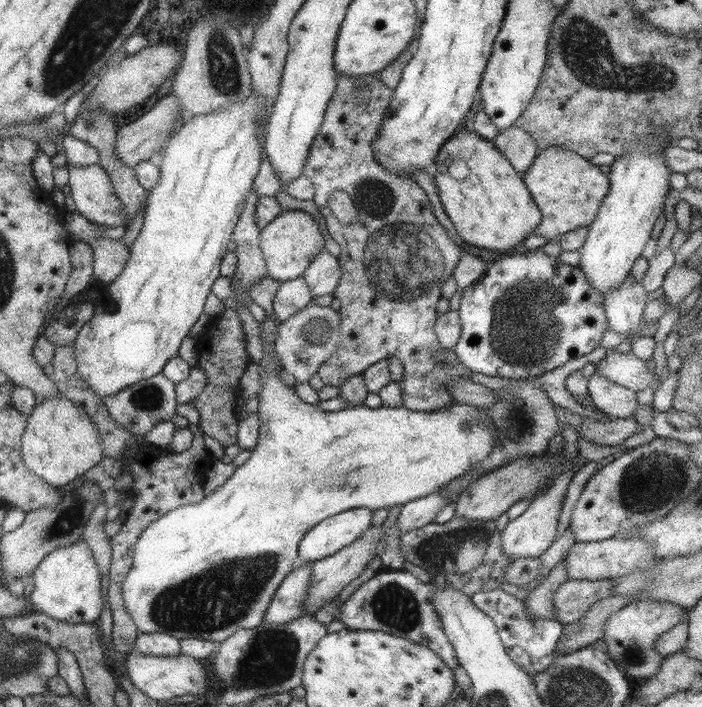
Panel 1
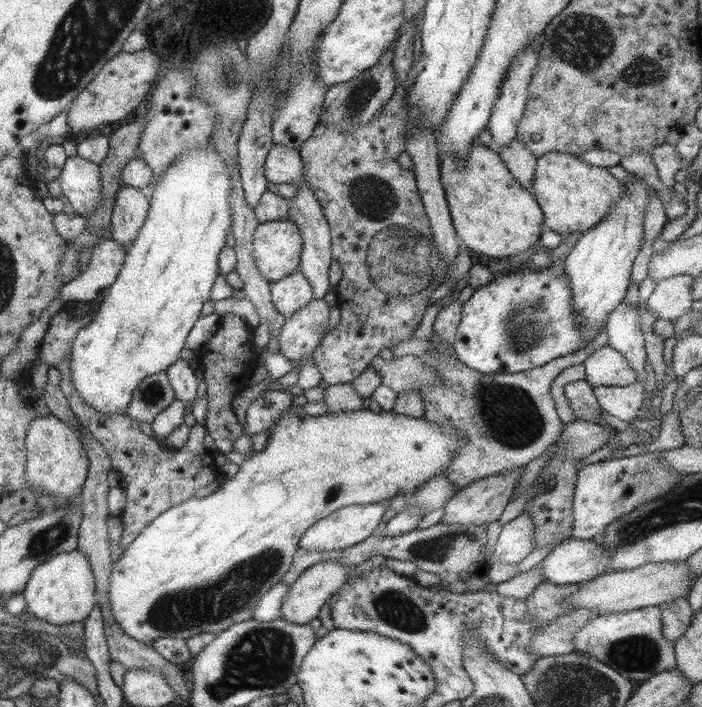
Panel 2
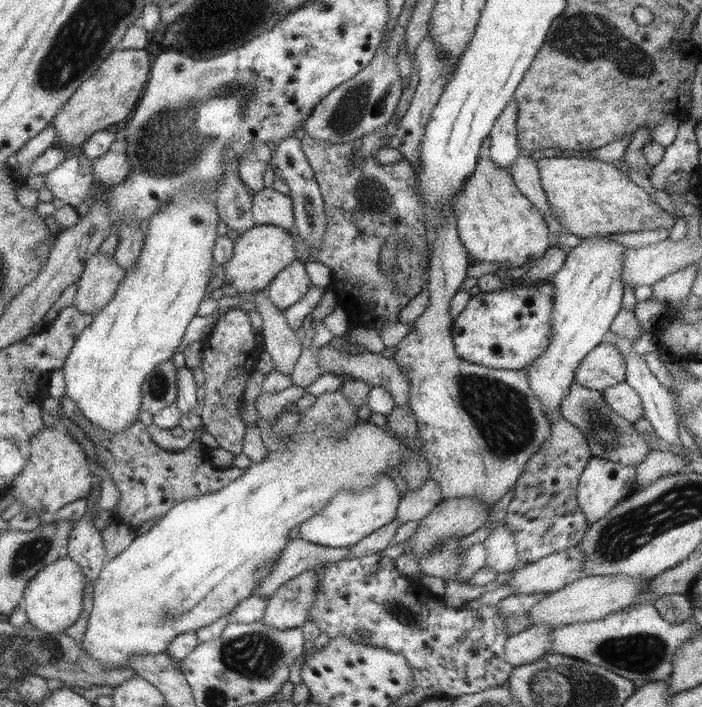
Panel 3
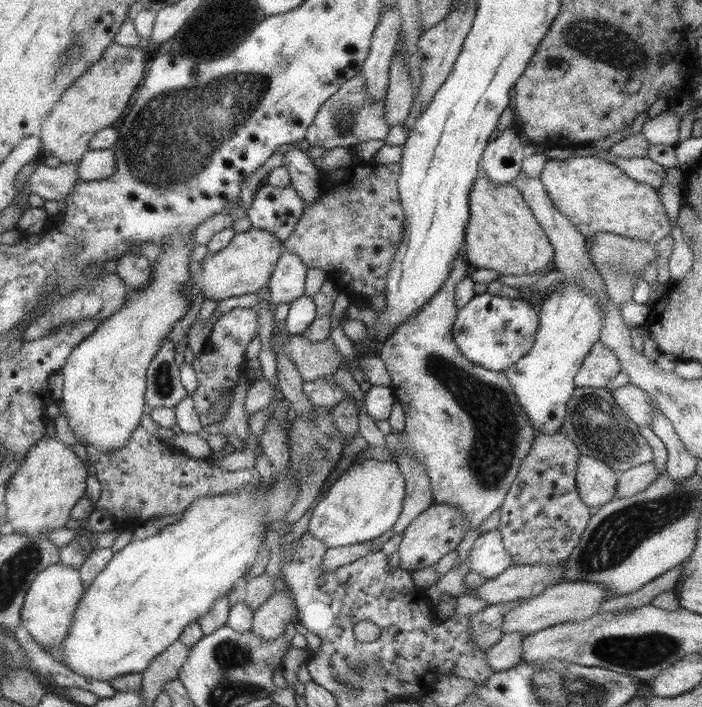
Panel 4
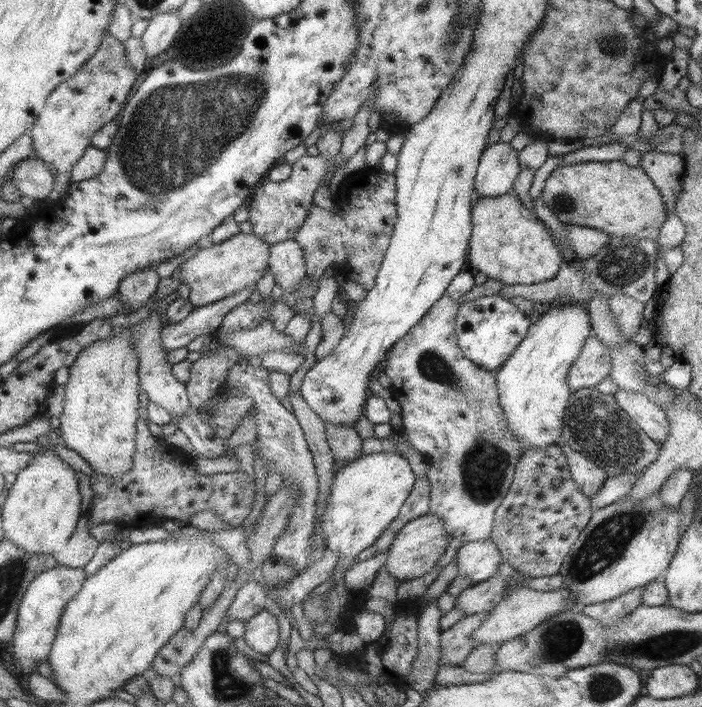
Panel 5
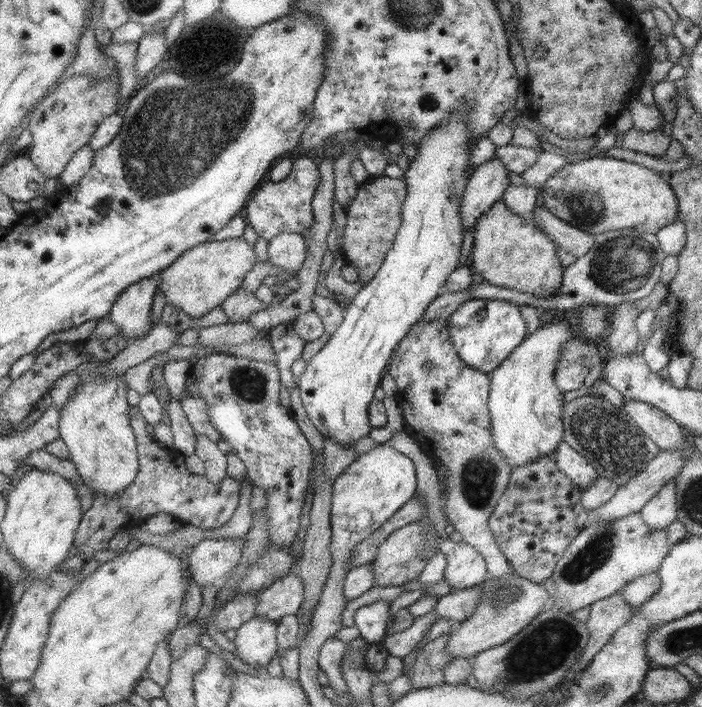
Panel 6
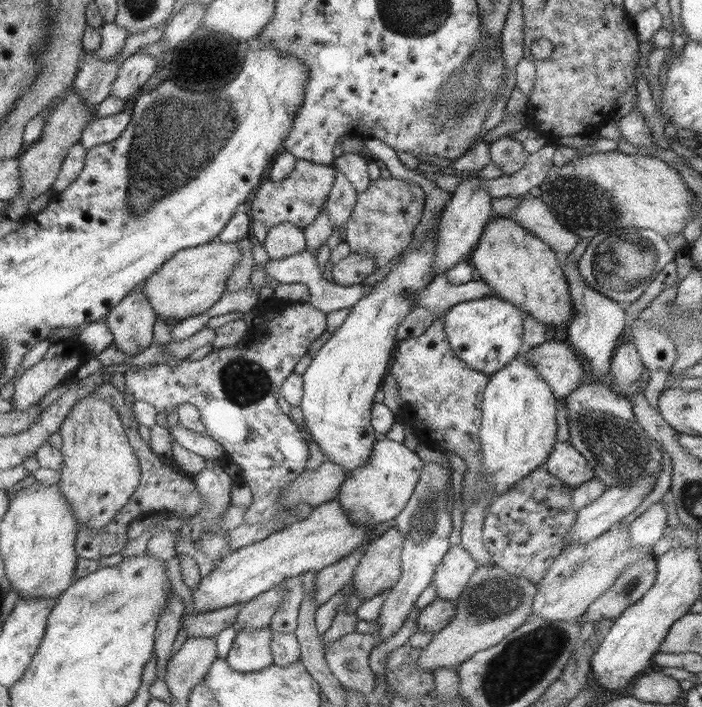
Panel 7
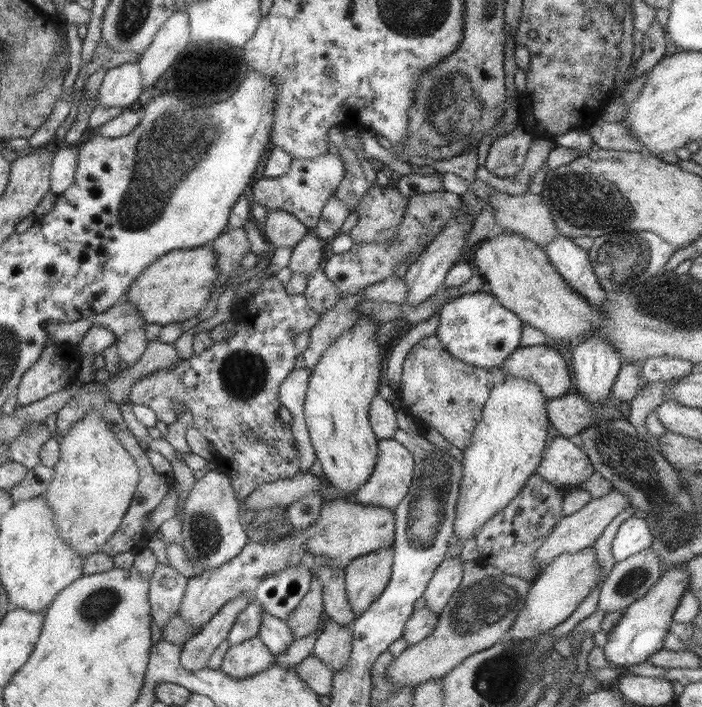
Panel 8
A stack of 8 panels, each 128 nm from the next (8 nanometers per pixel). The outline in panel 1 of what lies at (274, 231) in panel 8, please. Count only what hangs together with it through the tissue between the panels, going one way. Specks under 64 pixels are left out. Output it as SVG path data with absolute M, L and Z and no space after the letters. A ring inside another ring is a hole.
M302 276L294 280L281 281L272 297L272 312L277 320L283 322L299 309L310 307L310 302L314 298Z

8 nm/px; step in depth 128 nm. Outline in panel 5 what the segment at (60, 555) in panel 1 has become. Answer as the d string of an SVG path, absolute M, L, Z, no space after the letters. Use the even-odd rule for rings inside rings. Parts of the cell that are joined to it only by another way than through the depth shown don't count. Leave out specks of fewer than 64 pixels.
M58 564L38 574L27 585L17 609L13 637L6 644L21 673L33 673L35 666L48 658L63 609L67 601L77 594L84 580L83 567L69 568Z

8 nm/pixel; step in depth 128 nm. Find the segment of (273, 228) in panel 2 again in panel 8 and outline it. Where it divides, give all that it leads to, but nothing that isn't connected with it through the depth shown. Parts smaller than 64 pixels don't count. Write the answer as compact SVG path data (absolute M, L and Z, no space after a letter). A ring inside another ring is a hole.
M210 243L197 248L175 249L153 260L150 265L130 283L124 298L137 308L147 324L161 326L197 316L209 300L210 289L219 274L217 258Z

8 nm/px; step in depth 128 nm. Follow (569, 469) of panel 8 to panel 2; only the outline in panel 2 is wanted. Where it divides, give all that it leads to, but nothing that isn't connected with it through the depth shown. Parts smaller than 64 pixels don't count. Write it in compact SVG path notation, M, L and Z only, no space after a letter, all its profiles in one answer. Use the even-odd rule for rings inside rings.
M647 452L635 456L613 457L583 465L576 472L574 496L572 498L571 515L573 515L573 530L571 537L589 540L603 533L603 529L613 520L641 506L641 503L657 500L657 495L663 495L683 475L661 462L661 452Z

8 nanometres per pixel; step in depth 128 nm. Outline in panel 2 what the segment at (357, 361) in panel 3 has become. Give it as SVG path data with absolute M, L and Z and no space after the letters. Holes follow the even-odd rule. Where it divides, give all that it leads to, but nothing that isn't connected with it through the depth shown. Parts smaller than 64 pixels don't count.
M377 354L368 366L377 370L381 376L381 385L391 388L396 393L419 390L423 385L435 385L443 381L443 376L440 376L435 368L425 366L413 355L387 360Z

